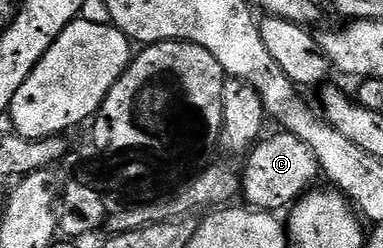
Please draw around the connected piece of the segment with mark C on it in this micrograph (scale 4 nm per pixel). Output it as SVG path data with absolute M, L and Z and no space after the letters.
M279 132L273 138L265 137L256 143L247 157L248 167L242 170L242 198L245 198L249 207L269 212L287 211L289 207L300 201L309 190L317 185L316 177L320 178L322 169L314 152L310 150L310 144L302 144L298 136L287 132Z

